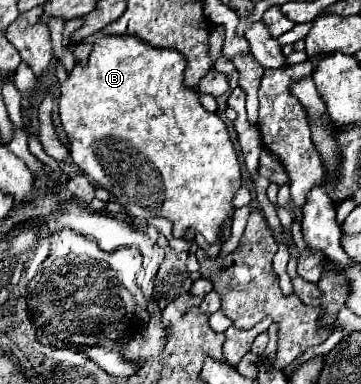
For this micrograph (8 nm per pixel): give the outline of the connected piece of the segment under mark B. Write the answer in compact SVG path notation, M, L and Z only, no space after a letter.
M93 35L93 37L85 39L85 43L91 45L87 65L75 63L73 71L69 71L69 75L67 75L67 81L59 87L59 119L61 119L63 131L67 133L69 151L71 151L75 165L85 175L89 175L97 185L107 189L113 195L113 201L119 203L123 209L127 209L133 217L135 217L135 213L163 215L165 219L169 219L173 223L173 237L183 237L183 233L187 229L195 229L197 233L201 233L207 239L207 243L213 243L221 233L221 225L231 219L231 213L233 213L231 199L233 199L235 191L241 187L241 165L239 165L239 159L237 159L237 153L235 153L235 147L229 137L225 121L219 115L205 111L199 101L199 93L195 89L185 87L185 83L183 83L183 71L187 65L185 57L175 49L151 47L149 43L141 41L135 35L101 35L101 37Z

